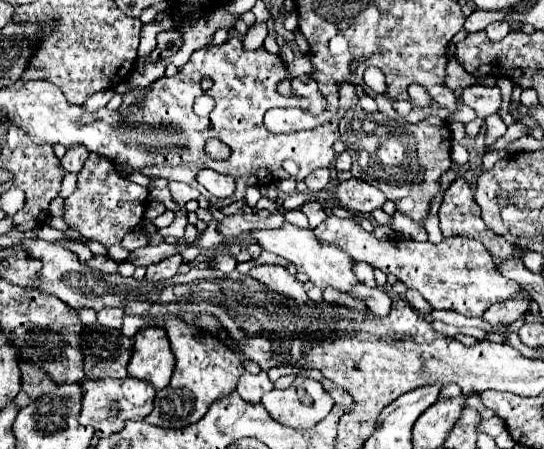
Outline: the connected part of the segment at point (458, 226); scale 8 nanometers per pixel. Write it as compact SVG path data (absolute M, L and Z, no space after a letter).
M457 177L457 179L451 183L451 187L447 189L445 199L443 199L443 205L441 205L441 209L439 209L439 219L441 219L441 231L443 231L445 237L459 235L459 237L477 239L477 241L481 241L487 249L491 249L491 257L493 257L495 261L505 261L505 259L517 255L515 245L511 245L509 241L505 241L505 239L499 237L499 235L495 235L495 233L493 233L491 229L487 229L487 225L483 223L483 219L481 219L481 209L479 209L479 205L475 203L471 183L469 183L465 177Z

